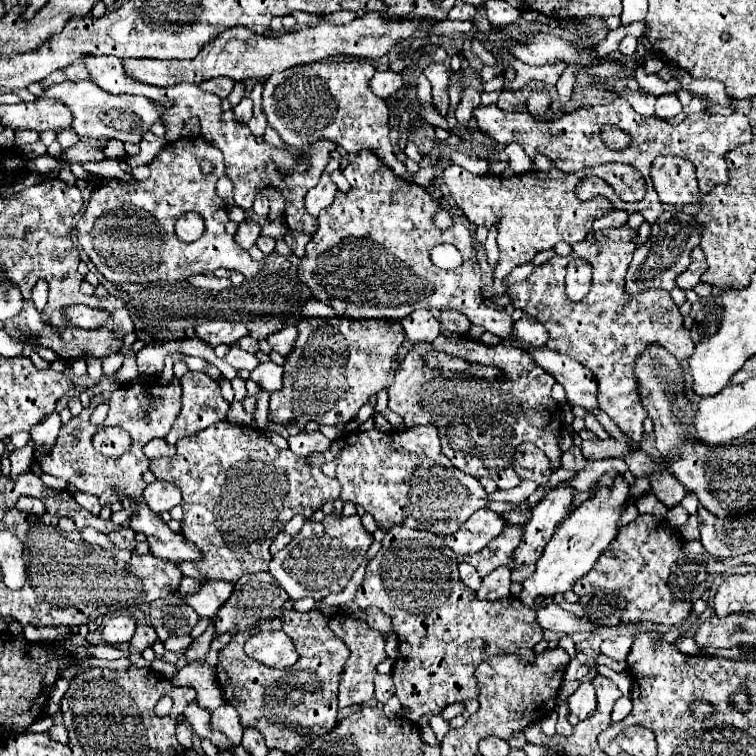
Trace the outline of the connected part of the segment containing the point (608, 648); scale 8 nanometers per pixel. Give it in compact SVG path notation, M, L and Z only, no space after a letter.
M616 636L610 640L604 640L600 650L604 656L610 656L612 660L626 660L630 654L634 638L632 636Z

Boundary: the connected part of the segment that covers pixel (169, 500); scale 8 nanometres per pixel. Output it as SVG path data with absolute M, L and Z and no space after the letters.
M154 482L154 484L146 486L142 496L144 496L146 504L150 506L150 510L156 512L156 514L168 512L170 508L174 508L182 502L180 490L174 484L168 484L168 482Z

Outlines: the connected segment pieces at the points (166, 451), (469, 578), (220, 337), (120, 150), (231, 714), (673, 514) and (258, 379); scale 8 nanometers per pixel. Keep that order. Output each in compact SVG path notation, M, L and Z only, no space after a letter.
M154 438L154 440L150 440L144 446L144 454L148 458L154 458L154 456L174 456L176 454L176 448L170 446L168 442L164 442L164 438Z
M460 562L460 578L462 578L462 582L464 582L468 588L472 588L472 590L478 590L478 588L480 588L482 578L480 578L478 572L476 572L470 564L466 564L466 562Z
M212 320L198 326L198 336L204 338L212 348L218 344L236 344L240 338L248 336L250 330L240 322L228 322L228 320Z
M108 140L108 142L102 142L102 146L104 146L104 152L108 158L124 154L124 142L120 142L120 140Z
M222 704L212 712L212 728L226 734L232 746L240 746L242 742L242 726L236 714L236 708L230 704Z
M681 505L669 510L666 515L667 522L674 528L681 528L688 520L689 515Z
M262 362L256 366L256 370L252 370L252 380L268 392L276 392L282 390L284 386L282 374L284 374L282 366L276 366L274 362Z

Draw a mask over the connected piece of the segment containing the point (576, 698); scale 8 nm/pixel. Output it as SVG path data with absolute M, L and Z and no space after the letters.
M590 680L580 682L580 688L568 700L568 708L580 720L584 720L584 718L588 718L588 716L592 716L596 712L596 690L594 690Z

